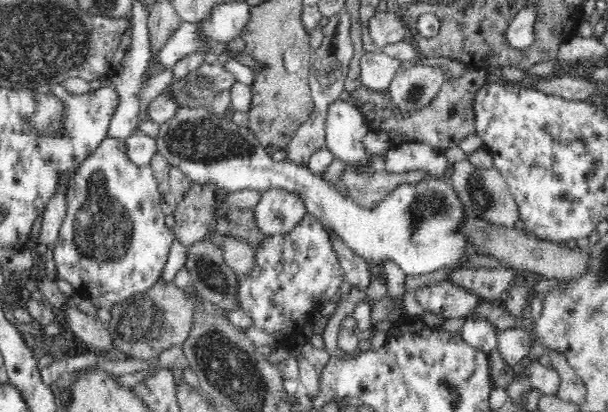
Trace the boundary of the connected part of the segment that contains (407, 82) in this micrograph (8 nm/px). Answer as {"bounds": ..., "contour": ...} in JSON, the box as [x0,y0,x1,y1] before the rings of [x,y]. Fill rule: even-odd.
{"bounds":[388,65,445,112],"contour":[[[414,65],[396,71],[388,91],[398,109],[417,112],[436,98],[445,80],[443,67]]]}

